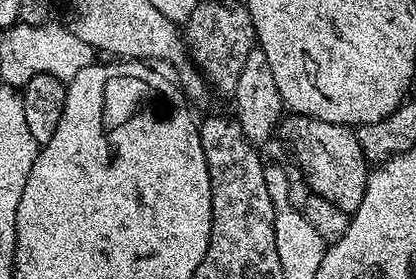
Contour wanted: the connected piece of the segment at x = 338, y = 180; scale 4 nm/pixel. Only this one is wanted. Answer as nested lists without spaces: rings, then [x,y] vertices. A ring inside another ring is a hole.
[[[290,113],[279,122],[277,134],[280,139],[282,135],[288,146],[294,147],[294,159],[310,186],[309,190],[313,194],[323,195],[328,201],[332,201],[332,205],[344,209],[346,215],[353,215],[354,210],[364,201],[366,182],[372,174],[358,140],[357,130],[345,123],[329,123],[310,119],[307,115]]]

